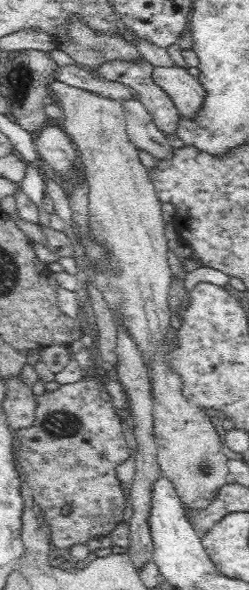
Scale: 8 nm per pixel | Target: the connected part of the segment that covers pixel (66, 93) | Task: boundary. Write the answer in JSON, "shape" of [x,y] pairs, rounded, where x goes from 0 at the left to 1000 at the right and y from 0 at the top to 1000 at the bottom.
{"shape":[[[221,136],[201,142],[233,149],[225,163],[229,176],[253,186],[253,220],[317,256],[317,278],[329,281],[333,295],[345,295],[345,312],[353,312],[349,403],[406,420],[414,425],[406,444],[422,441],[422,449],[394,446],[386,439],[353,444],[349,475],[378,481],[378,488],[402,495],[418,512],[438,515],[434,522],[458,542],[474,542],[466,553],[522,569],[522,578],[538,578],[570,605],[570,615],[594,625],[586,632],[594,632],[594,647],[606,654],[602,669],[618,681],[614,737],[618,749],[627,749],[635,792],[651,797],[651,805],[695,820],[735,854],[799,863],[863,839],[880,824],[904,819],[904,810],[920,803],[908,769],[924,769],[924,763],[892,763],[876,722],[859,722],[859,705],[743,676],[731,642],[691,627],[683,610],[675,610],[675,600],[691,595],[667,580],[687,529],[675,522],[683,515],[675,495],[695,464],[667,437],[679,420],[659,390],[675,378],[651,366],[651,341],[618,322],[594,288],[562,275],[554,258],[530,249],[510,229],[502,186],[486,173],[257,142],[249,137]]]}

